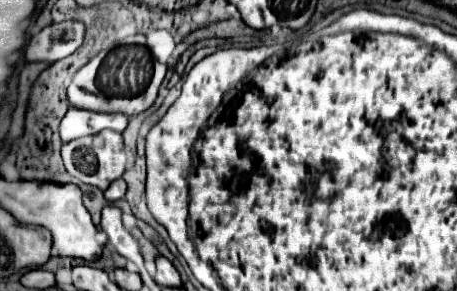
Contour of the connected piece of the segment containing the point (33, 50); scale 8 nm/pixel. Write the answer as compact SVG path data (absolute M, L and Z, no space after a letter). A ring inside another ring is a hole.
M63 21L41 29L31 37L25 59L27 61L45 61L55 63L63 57L69 57L83 43L85 27L81 21Z

